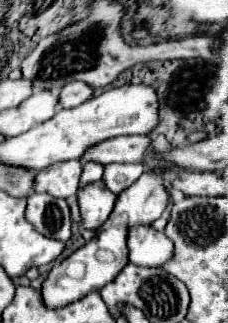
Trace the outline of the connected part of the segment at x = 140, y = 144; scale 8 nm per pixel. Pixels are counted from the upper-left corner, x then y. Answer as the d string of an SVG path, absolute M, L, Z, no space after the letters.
M119 136L109 138L107 142L99 142L99 146L91 146L81 162L97 162L97 164L113 164L113 162L139 162L149 148L149 138L145 136Z

